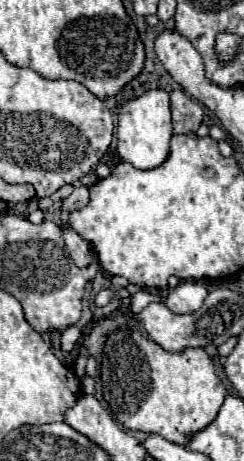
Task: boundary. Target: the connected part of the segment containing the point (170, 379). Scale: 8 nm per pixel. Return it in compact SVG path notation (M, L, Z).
M117 330L107 338L101 380L103 396L125 430L159 434L173 444L187 444L193 434L205 430L217 418L227 394L203 348L171 354L133 330Z

